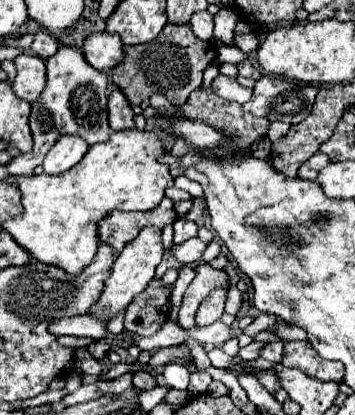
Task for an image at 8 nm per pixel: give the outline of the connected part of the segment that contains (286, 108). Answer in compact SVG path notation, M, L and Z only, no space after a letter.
M263 75L255 81L251 99L243 105L243 111L269 121L285 121L289 125L301 123L315 101L319 85L301 83L287 77Z

